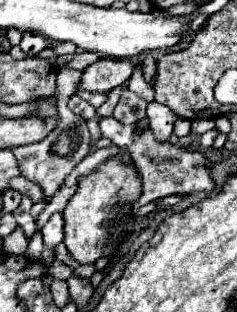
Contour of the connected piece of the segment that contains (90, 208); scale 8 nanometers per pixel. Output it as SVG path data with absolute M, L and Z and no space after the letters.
M119 156L97 166L89 176L79 178L79 190L63 210L65 246L79 264L93 264L107 244L117 244L125 234L127 218L141 196L141 178L133 166L119 162Z

